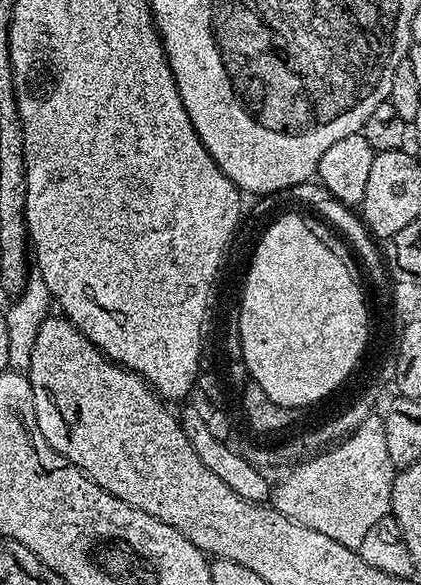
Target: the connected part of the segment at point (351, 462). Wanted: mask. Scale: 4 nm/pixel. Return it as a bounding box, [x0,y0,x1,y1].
[273,412,396,550]

